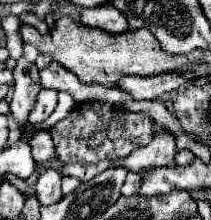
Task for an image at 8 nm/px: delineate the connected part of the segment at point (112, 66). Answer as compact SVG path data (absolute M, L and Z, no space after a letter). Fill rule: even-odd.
M62 16L60 20L56 20L56 24L46 36L38 34L38 30L28 24L20 28L20 36L24 42L34 44L42 54L50 54L56 62L74 72L80 82L86 84L98 82L103 86L115 87L116 82L126 74L156 76L162 72L180 70L180 66L188 64L186 56L176 56L162 50L160 42L146 28L126 30L126 34L106 34L104 30L94 30L90 26L70 20L68 16Z

